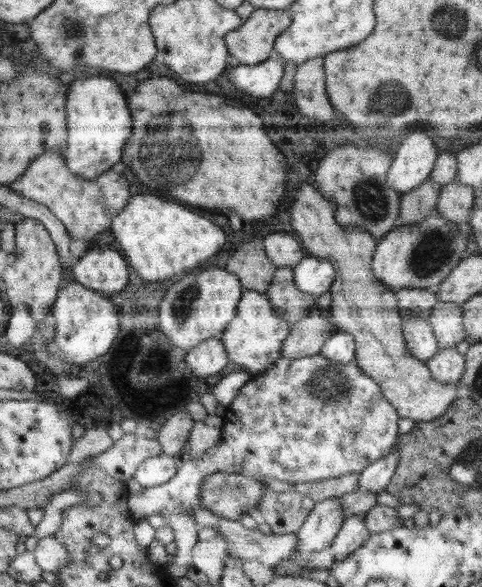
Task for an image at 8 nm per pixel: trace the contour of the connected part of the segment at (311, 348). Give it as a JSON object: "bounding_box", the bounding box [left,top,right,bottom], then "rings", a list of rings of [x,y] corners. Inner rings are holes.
{"bounding_box":[280,303,330,359],"rings":[[[315,303],[307,313],[307,317],[291,325],[289,335],[281,346],[280,357],[299,359],[319,354],[323,343],[330,335],[329,321],[323,317],[321,309]]]}

